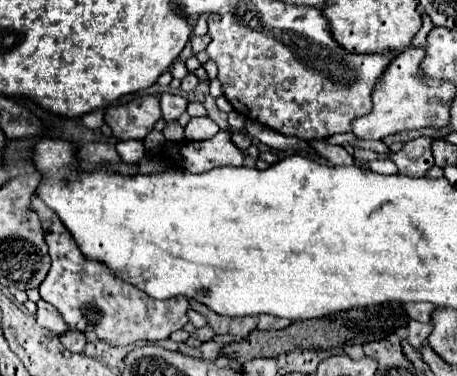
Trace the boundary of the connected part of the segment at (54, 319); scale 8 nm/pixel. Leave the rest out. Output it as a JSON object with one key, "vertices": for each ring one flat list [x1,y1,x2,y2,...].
{"vertices":[[40,300,40,302,38,302,36,320,38,320,38,324,40,324,40,326,44,326,44,328,48,328,48,330,56,332,58,336,62,336,62,334,68,330,68,324,64,322,62,314,60,314,52,304,48,304,48,302,44,302,44,300]]}

